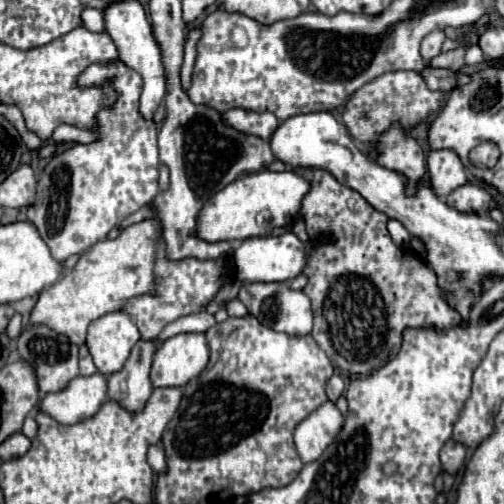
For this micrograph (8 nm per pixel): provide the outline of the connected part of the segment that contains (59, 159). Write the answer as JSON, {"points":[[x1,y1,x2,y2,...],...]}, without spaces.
{"points":[[117,61,111,65,87,67,79,83,89,87,101,85,107,79,113,79,119,99,111,109,101,109,99,113,101,139,89,145,77,143,57,153,39,179,37,201,27,209,27,219,37,227,41,239,49,245,51,255,59,263,87,251,131,213,151,205,159,193,157,125,143,119,139,113,141,75]]}

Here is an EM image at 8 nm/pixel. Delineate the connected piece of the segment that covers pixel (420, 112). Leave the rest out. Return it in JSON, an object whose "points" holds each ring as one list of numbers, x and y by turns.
{"points":[[389,71,365,83,359,91,353,93,353,97,349,99,343,111,343,121,351,131,355,143,359,147,369,149,377,139,377,135,387,131,393,121,399,121,405,129,411,129,411,125,423,121,427,115,437,111,443,103,445,103,443,93,429,91,417,71]]}

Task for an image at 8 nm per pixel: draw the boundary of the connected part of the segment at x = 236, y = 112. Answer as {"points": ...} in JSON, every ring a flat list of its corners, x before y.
{"points":[[229,109,225,113,221,113,225,125,229,125,231,129,237,129,245,135,255,135,261,137,263,141,269,141,271,135,275,133,279,121,271,111,247,111,247,109]]}

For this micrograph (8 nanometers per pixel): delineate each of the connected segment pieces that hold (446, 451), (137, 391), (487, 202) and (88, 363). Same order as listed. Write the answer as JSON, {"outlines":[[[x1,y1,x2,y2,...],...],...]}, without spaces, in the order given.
{"outlines":[[[449,439,445,443,445,447,441,449,441,465,443,471,449,475,455,475,465,463,465,447,453,439]],[[141,339,133,347,125,367,119,373,107,377,107,397,117,401,129,413,139,413,153,391,149,367,155,349,157,347,153,341]],[[465,183,449,193,447,205,453,205,453,209,461,209,461,213,475,211,481,215,489,215,489,211,497,209,499,203,485,187,477,183]],[[81,345,81,349,79,349,79,369,81,369,81,375,97,373,97,367,93,365,91,353,89,353,89,349,85,345]]]}

